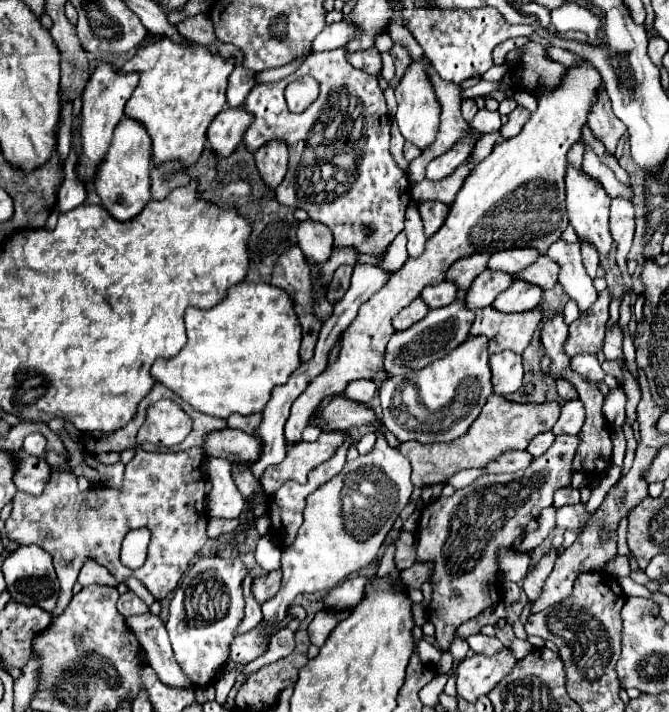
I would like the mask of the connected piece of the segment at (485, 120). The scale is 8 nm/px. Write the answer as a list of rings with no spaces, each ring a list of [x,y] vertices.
[[[481,109],[473,119],[471,119],[471,125],[481,131],[481,133],[495,133],[499,131],[501,127],[501,117],[499,113],[491,113],[487,109]]]

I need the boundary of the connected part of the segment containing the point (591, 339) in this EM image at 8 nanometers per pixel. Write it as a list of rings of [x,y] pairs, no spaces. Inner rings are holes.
[[[609,289],[599,291],[595,305],[587,313],[581,313],[569,325],[569,337],[563,343],[563,351],[573,357],[577,353],[595,353],[603,345],[605,327],[609,321]]]

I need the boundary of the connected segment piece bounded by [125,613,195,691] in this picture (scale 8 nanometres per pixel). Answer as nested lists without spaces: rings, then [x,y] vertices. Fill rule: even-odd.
[[[151,613],[135,615],[135,617],[127,617],[125,623],[133,631],[133,635],[139,639],[141,647],[147,653],[147,663],[155,669],[163,685],[195,691],[195,685],[191,685],[191,679],[181,671],[181,667],[177,665],[173,657],[171,643],[167,639],[167,629],[159,617]]]

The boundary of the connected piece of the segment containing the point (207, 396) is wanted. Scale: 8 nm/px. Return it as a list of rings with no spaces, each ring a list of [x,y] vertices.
[[[239,283],[227,289],[223,301],[211,309],[187,307],[185,311],[187,327],[187,345],[179,355],[171,359],[157,359],[151,367],[151,375],[177,393],[185,403],[195,411],[207,413],[211,417],[227,419],[231,413],[253,415],[261,413],[271,397],[271,391],[277,385],[285,385],[289,375],[301,365],[299,363],[299,345],[301,345],[301,325],[295,315],[289,295],[269,283]]]

